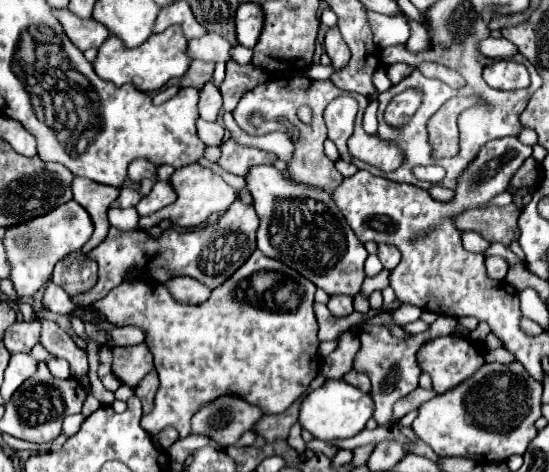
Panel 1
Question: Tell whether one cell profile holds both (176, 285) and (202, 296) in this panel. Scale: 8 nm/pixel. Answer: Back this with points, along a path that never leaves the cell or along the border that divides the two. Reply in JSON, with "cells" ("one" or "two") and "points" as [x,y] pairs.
{"cells":"one","points":[[189,291]]}

